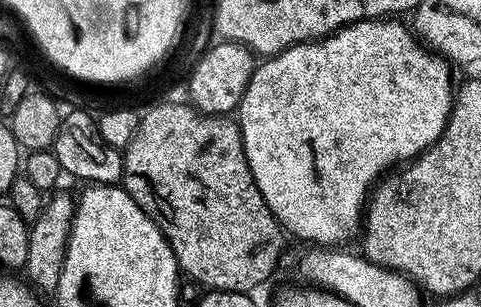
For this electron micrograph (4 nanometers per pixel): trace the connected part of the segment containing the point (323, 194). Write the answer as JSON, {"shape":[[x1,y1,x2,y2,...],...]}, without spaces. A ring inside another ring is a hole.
{"shape":[[375,19,373,21,353,21,351,25,345,25,344,28,336,30,335,33,331,33,328,37,319,37,316,41,301,41,299,45,288,47,282,53,267,56,265,60,263,60,266,62,264,62,263,65,261,62,261,64,255,68,252,79,248,83,248,87,242,96,242,101,237,107,236,120,238,125,242,128,244,151,246,152,246,158,248,159,248,167,256,179,256,187,260,187,260,195,264,195,264,203,268,203,272,215,291,238,293,238,292,236,303,237,306,241,312,241,308,243,313,243,318,247,342,247,346,245,345,241,350,241,353,237,355,240,355,238,359,236,360,230,363,228,364,210,368,204,368,198,371,196,372,190,376,184,376,179,381,178,387,171,393,170,399,163,409,163,413,161,414,158,420,156,428,146,436,144,440,139,440,135,444,131,444,127,448,123,448,119,450,118,450,108,454,105,454,95,456,92,456,81,453,81,453,79,450,78,450,69,452,69,451,62,447,61,442,54,435,53,433,49,423,45,409,24,401,25,398,21,401,20]]}

